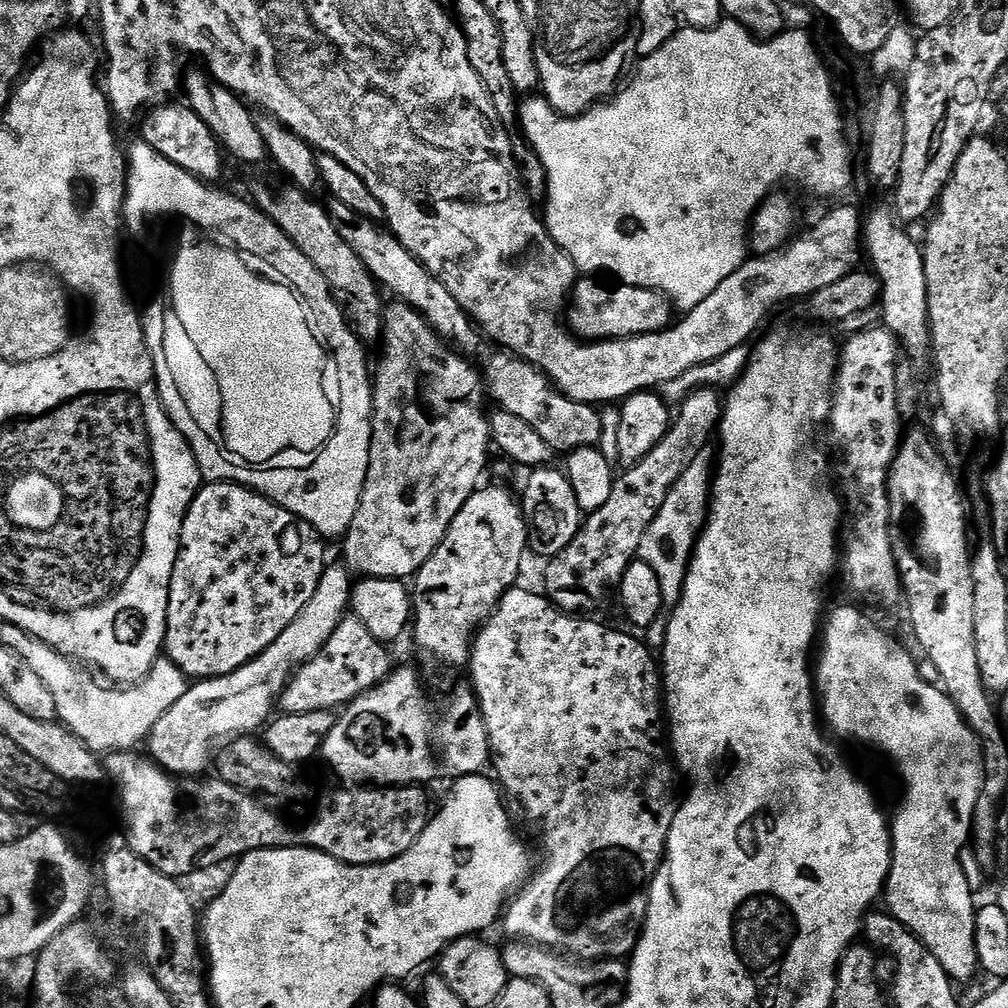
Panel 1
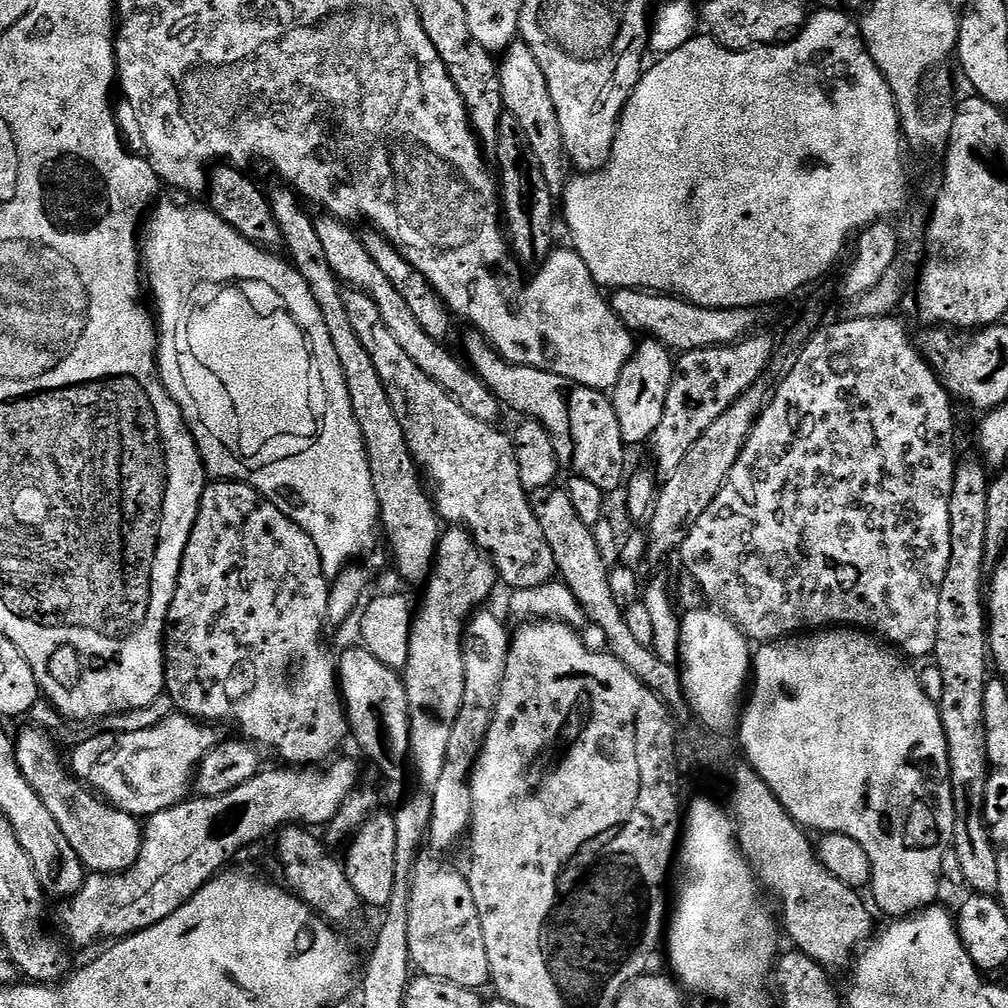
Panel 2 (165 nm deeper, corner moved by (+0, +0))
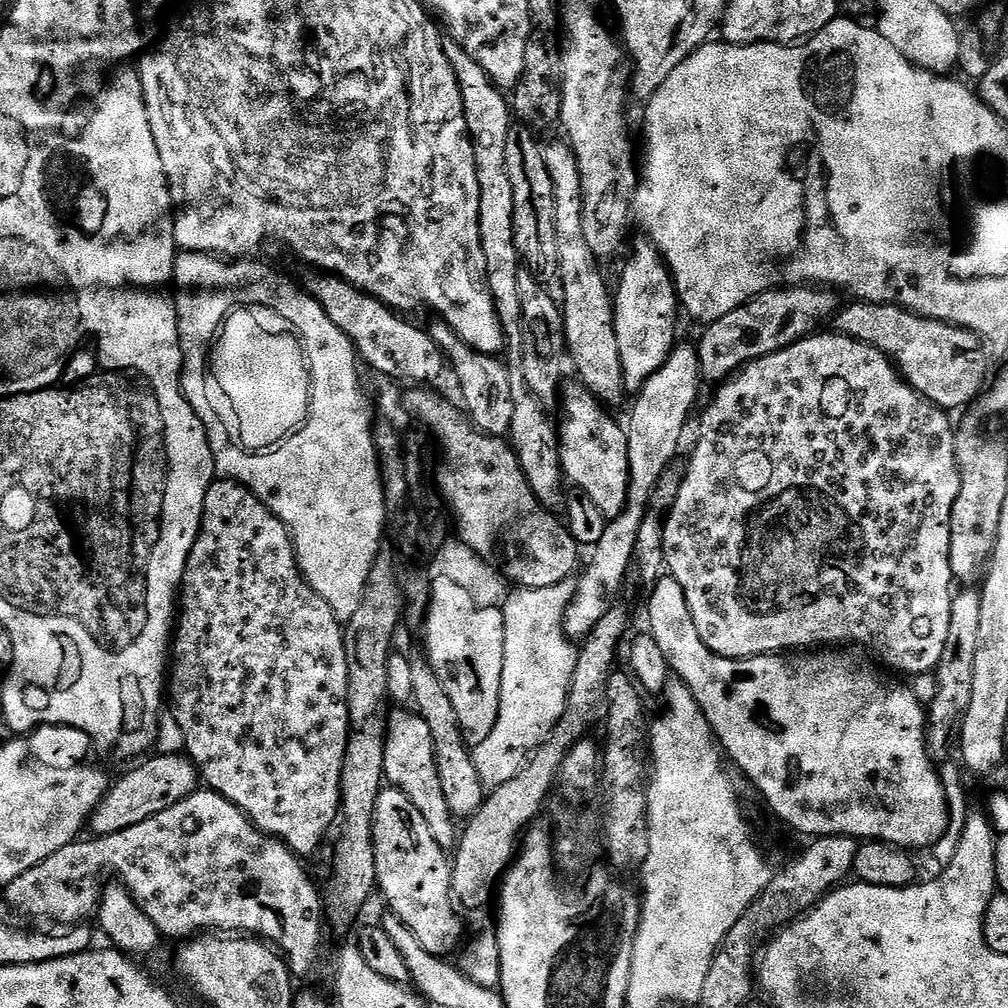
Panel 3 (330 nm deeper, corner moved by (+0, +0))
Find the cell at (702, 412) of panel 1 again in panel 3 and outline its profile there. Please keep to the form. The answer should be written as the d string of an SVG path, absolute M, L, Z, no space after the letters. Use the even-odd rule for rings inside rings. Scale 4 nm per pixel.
M781 286L750 298L738 306L738 310L730 310L730 314L703 329L698 343L701 377L705 381L723 382L750 361L774 354L813 335L823 320L831 321L838 311L832 292L835 291L824 286Z

